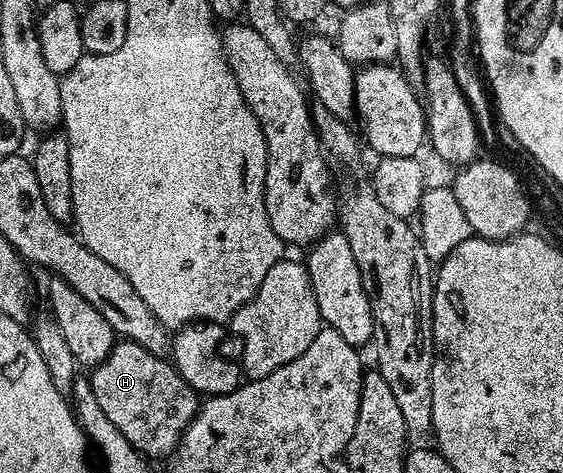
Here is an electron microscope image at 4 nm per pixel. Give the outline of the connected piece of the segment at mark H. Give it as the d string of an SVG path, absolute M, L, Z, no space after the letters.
M130 339L114 342L109 356L92 368L88 378L104 416L145 457L172 456L187 425L197 416L198 391L183 381L168 358L151 353Z

